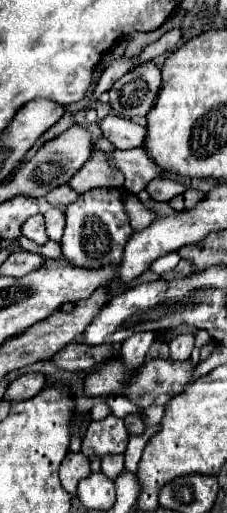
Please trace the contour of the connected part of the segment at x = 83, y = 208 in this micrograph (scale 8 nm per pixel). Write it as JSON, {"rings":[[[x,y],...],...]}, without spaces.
{"rings":[[[92,189],[84,193],[76,203],[66,209],[66,229],[60,241],[62,255],[70,263],[82,269],[102,269],[112,263],[118,265],[124,255],[124,247],[132,235],[132,227],[124,213],[120,195],[108,189]]]}

